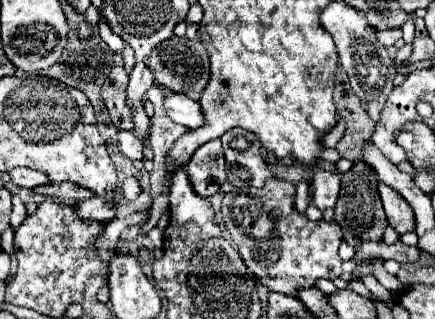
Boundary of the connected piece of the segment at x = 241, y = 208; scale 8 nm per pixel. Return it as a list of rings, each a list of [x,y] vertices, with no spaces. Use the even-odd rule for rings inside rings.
[[[269,179],[263,189],[235,187],[221,203],[221,217],[249,273],[267,285],[269,291],[285,295],[295,295],[299,287],[313,287],[321,277],[337,279],[341,275],[341,257],[337,253],[343,239],[341,225],[337,225],[337,221],[309,221],[295,211],[293,201],[293,183]]]

